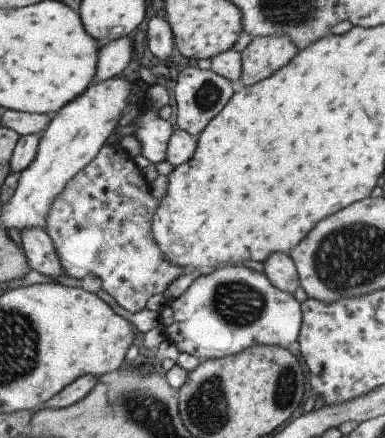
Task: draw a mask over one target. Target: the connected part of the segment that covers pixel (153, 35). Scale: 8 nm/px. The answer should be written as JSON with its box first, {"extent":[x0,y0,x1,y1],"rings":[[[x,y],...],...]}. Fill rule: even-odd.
{"extent":[147,16,175,60],"rings":[[[153,16],[147,23],[148,50],[160,60],[167,60],[175,50],[175,34],[167,18]]]}

